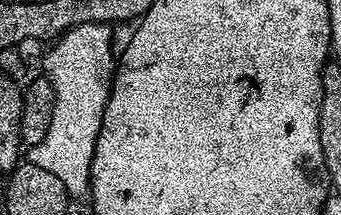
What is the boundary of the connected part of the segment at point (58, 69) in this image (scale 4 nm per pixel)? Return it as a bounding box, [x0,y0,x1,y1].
[28,26,116,198]

